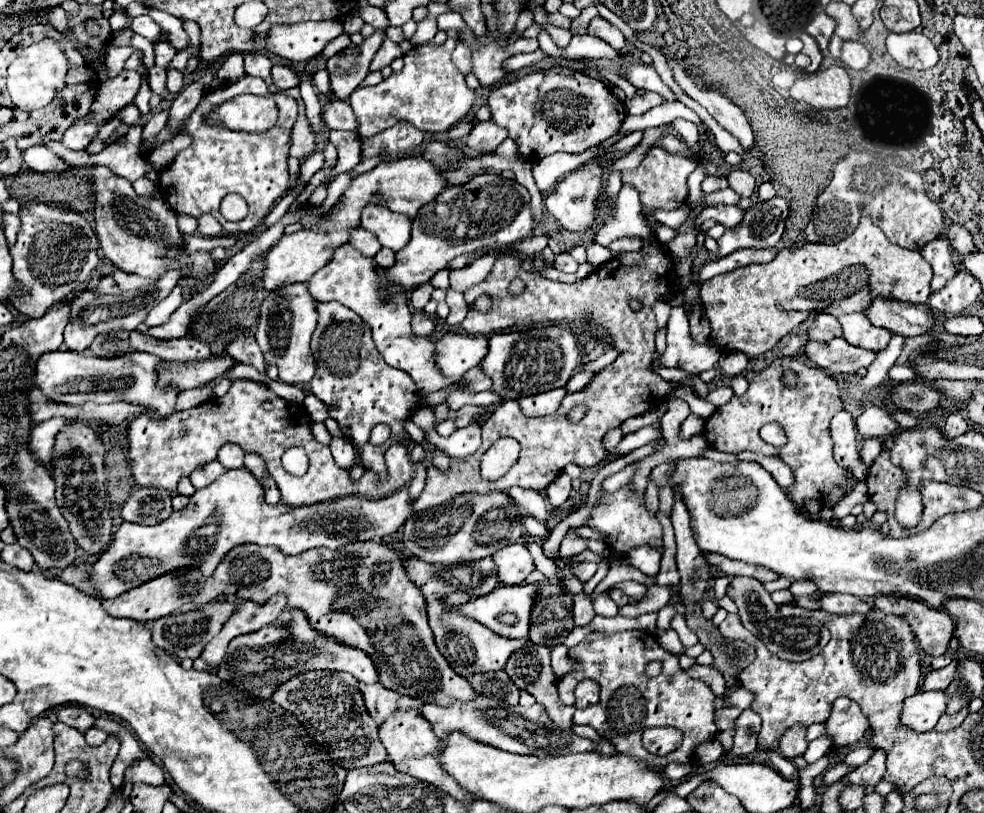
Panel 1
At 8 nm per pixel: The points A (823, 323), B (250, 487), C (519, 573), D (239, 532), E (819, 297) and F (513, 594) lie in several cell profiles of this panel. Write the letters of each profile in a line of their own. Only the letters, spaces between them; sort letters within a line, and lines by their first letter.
A
B D
C
E
F

